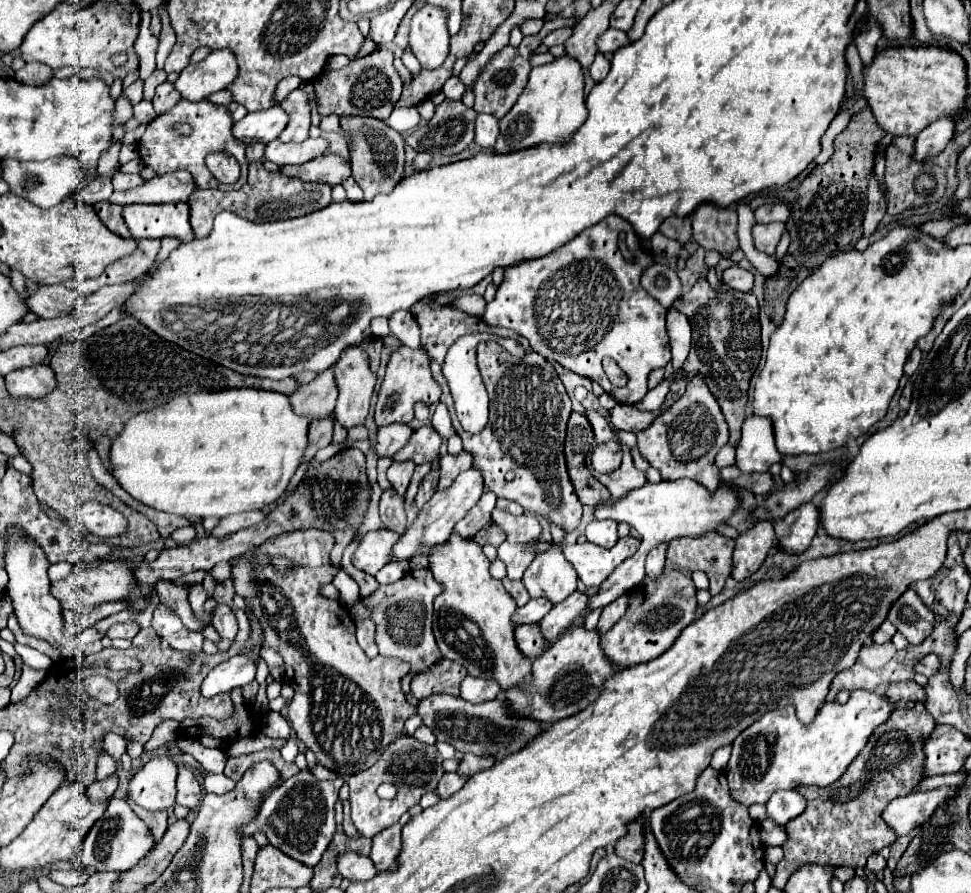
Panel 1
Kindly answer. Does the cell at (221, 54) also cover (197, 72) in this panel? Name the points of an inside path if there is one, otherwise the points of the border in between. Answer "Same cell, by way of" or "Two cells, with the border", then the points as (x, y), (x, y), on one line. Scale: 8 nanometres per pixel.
Same cell, by way of (209, 66)

